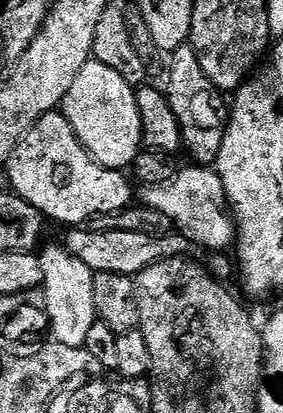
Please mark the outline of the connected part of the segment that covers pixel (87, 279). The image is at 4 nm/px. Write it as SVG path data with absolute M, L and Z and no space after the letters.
M66 245L42 247L39 263L43 273L42 290L49 308L51 328L50 337L61 344L69 344L69 348L77 348L85 344L85 336L89 336L89 328L97 320L93 304L93 280L95 274L81 260L77 260L67 251Z

